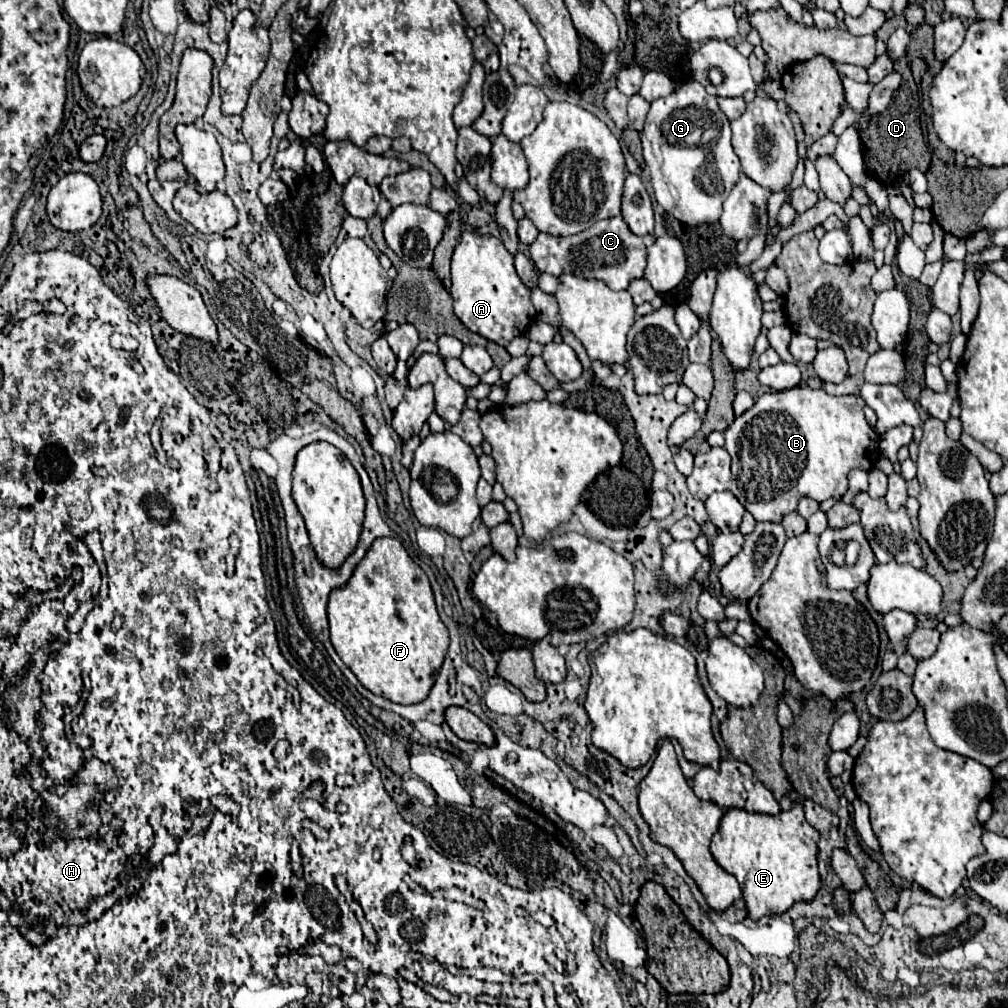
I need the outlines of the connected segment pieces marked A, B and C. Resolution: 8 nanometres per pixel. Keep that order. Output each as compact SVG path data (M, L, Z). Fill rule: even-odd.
M465 230L451 262L451 298L455 304L455 316L471 330L487 340L507 346L513 336L525 334L535 320L535 308L531 304L531 290L521 282L513 266L513 254L505 250L503 242L491 234L477 234Z
M795 386L781 392L763 394L753 408L735 418L725 432L725 448L731 456L733 494L753 514L757 522L781 522L789 512L795 512L797 502L805 496L823 502L841 498L849 488L849 472L853 468L873 470L879 458L879 434L867 424L863 414L865 402L861 396L831 396L823 388L813 390Z
M621 216L599 220L589 230L583 230L567 238L539 234L537 240L529 246L529 254L539 272L549 272L553 276L561 276L565 272L581 274L581 276L593 274L593 276L603 278L613 290L625 290L629 282L635 278L641 278L645 270L643 238L633 234Z

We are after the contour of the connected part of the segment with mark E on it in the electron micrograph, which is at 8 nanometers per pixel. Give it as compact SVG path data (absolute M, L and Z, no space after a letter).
M799 802L789 812L777 816L731 808L711 840L711 854L725 872L737 878L749 918L759 920L769 914L783 914L795 902L815 898L821 888L817 872L817 842L819 832L805 820Z

